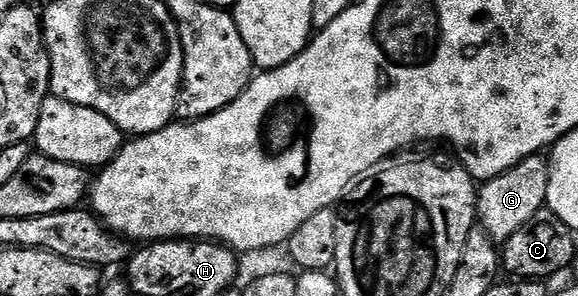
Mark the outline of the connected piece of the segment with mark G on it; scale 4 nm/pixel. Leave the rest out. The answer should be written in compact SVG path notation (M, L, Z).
M536 155L534 157L527 157L522 163L511 168L509 172L494 177L493 180L486 181L480 186L476 194L476 218L478 224L485 229L494 242L502 243L508 241L521 227L532 224L539 215L537 213L540 210L544 210L548 195L549 173L550 166L548 162L542 156Z

